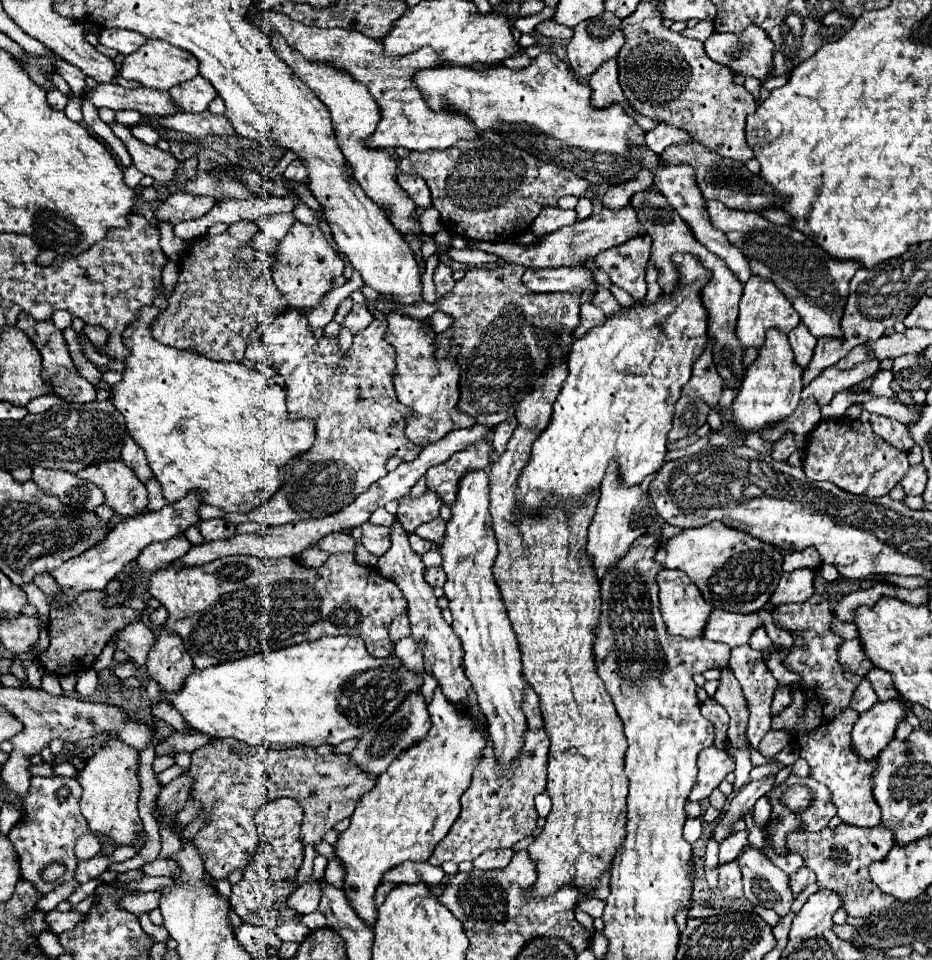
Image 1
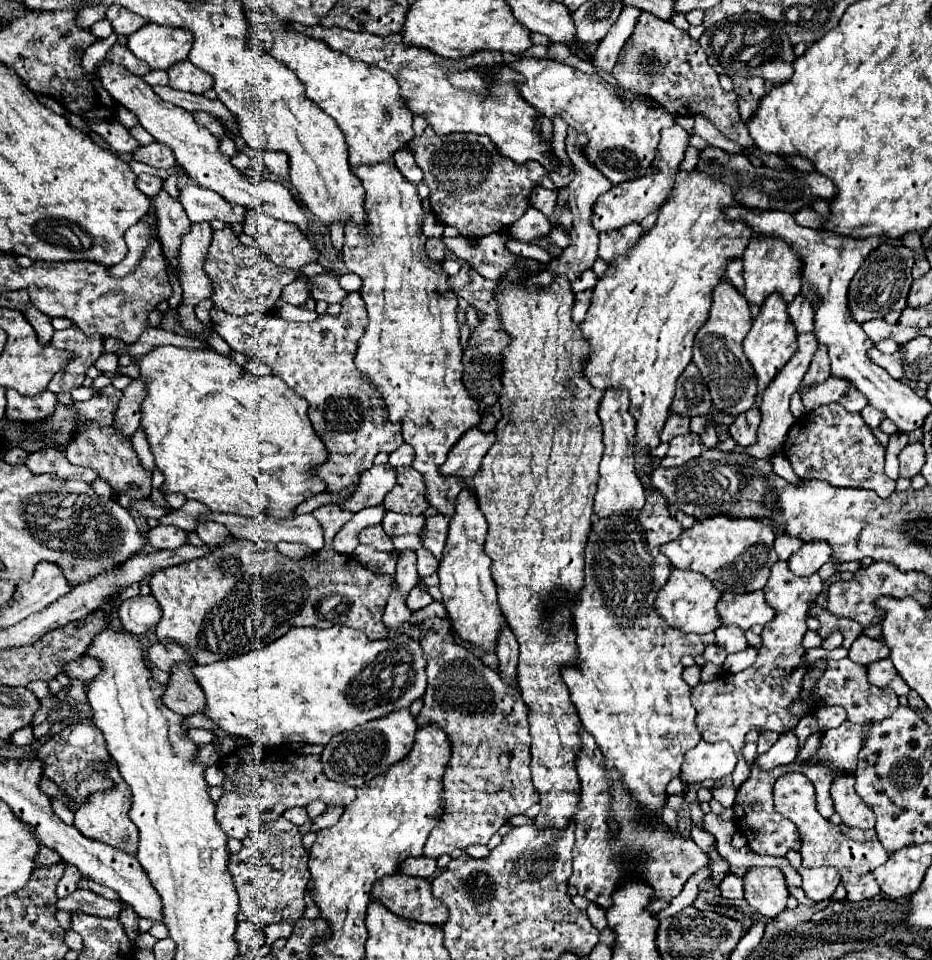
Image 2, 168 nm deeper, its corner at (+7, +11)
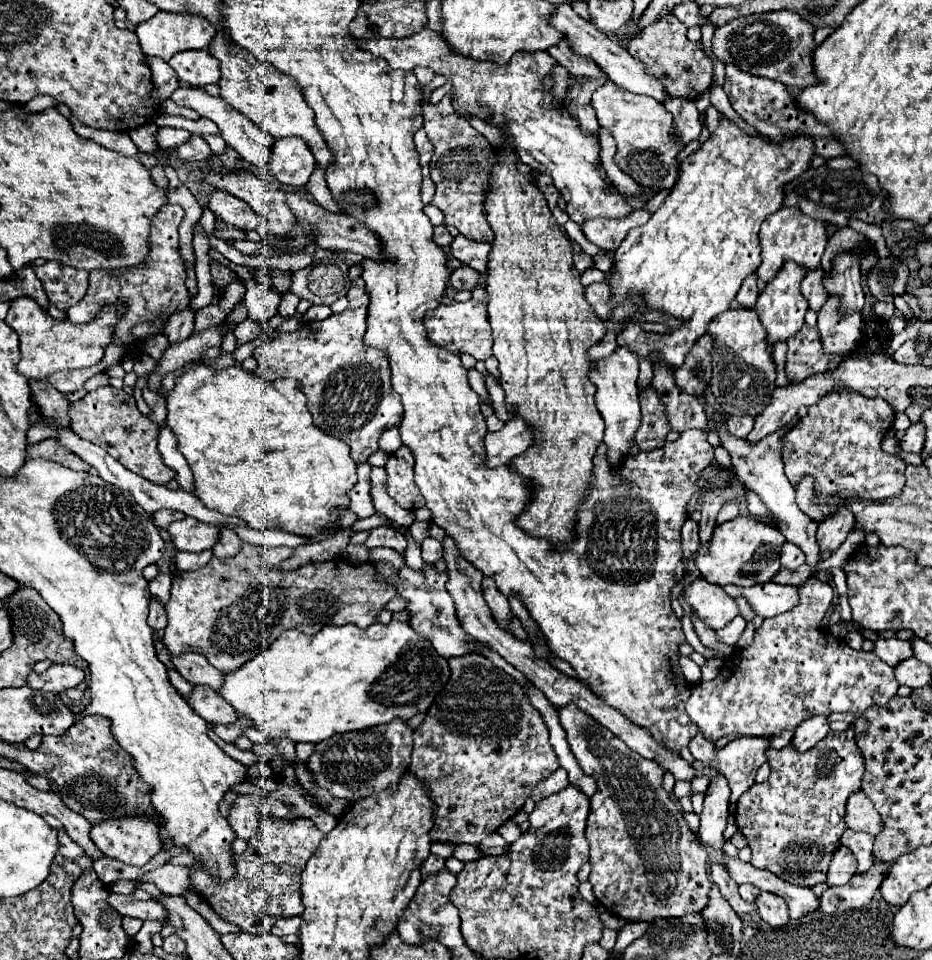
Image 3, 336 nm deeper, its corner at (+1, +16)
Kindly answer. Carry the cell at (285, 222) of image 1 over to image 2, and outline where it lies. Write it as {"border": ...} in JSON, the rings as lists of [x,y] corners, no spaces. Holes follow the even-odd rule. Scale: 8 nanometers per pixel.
{"border":[[[195,183],[185,185],[179,191],[179,201],[193,223],[211,221],[211,219],[221,219],[229,225],[245,223],[245,213],[247,213],[245,207],[229,203],[215,191],[209,191],[201,185],[195,185]]]}

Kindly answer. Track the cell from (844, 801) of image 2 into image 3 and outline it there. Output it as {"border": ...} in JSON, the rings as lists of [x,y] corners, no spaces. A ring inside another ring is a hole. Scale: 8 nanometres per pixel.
{"border":[[[863,792],[849,796],[845,822],[851,830],[867,832],[867,834],[873,834],[873,836],[877,836],[883,830],[883,820],[881,820],[879,812],[875,810],[871,800]]]}

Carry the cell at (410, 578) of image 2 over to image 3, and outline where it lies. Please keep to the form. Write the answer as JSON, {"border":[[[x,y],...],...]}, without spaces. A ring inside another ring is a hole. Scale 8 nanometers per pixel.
{"border":[[[415,522],[411,524],[411,536],[415,538],[415,542],[423,542],[429,536],[429,522]]]}

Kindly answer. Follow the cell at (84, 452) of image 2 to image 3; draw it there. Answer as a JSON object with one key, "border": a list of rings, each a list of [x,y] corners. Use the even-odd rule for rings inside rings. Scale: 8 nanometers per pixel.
{"border":[[[103,386],[95,392],[89,392],[81,400],[71,404],[71,428],[83,438],[97,446],[101,446],[107,454],[111,454],[115,460],[119,460],[125,468],[131,472],[155,482],[155,484],[167,484],[175,478],[175,470],[165,466],[159,450],[157,450],[157,434],[159,424],[143,416],[137,406],[135,398],[127,394],[125,390],[117,390],[113,386]]]}

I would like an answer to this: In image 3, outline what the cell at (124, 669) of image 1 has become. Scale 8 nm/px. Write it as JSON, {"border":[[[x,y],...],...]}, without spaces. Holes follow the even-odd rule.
{"border":[[[53,664],[47,672],[29,672],[27,676],[27,686],[35,690],[47,690],[61,694],[67,688],[75,688],[83,680],[83,670],[77,666],[65,666],[65,664]]]}

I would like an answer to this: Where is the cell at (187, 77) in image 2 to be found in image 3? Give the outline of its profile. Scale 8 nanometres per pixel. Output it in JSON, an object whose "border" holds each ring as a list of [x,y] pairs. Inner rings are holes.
{"border":[[[185,50],[175,54],[169,60],[169,66],[177,72],[181,82],[191,86],[205,86],[211,82],[219,82],[219,60],[211,56],[207,50]]]}

